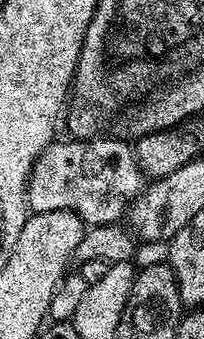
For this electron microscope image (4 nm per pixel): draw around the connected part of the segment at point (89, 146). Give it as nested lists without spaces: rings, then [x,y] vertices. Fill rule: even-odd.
[[[60,138],[48,145],[48,149],[36,159],[28,179],[28,207],[32,212],[70,210],[76,212],[85,225],[115,224],[125,219],[132,203],[146,187],[146,177],[136,161],[133,145],[127,139],[104,140],[93,138],[77,140]]]

